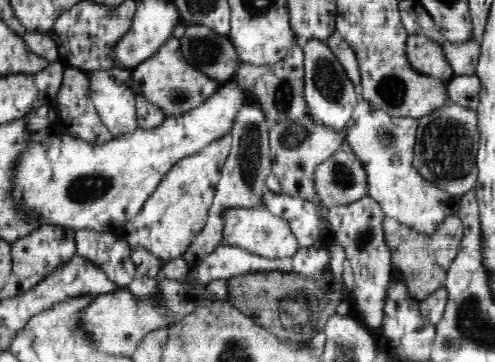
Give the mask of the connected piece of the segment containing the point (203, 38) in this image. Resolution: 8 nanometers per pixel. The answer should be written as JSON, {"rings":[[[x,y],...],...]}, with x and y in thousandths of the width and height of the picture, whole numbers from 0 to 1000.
{"rings":[[[376,66],[372,97],[362,113],[372,160],[392,191],[442,224],[444,232],[473,218],[485,166],[461,99],[434,94],[426,77],[412,69]]]}

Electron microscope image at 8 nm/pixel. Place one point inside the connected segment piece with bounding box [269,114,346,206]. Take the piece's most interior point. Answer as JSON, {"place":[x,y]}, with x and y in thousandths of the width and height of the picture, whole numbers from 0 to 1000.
{"place":[600,403]}

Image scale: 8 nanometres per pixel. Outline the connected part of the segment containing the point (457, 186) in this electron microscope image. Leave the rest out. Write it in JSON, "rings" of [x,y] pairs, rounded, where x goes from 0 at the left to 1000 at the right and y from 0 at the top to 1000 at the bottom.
{"rings":[[[913,273],[901,276],[897,293],[881,298],[842,331],[838,370],[834,456],[848,483],[881,514],[895,519],[905,536],[933,541],[945,525],[956,525],[964,506],[964,431],[968,409],[968,359],[964,354],[964,315],[960,301],[947,301],[921,287]]]}

